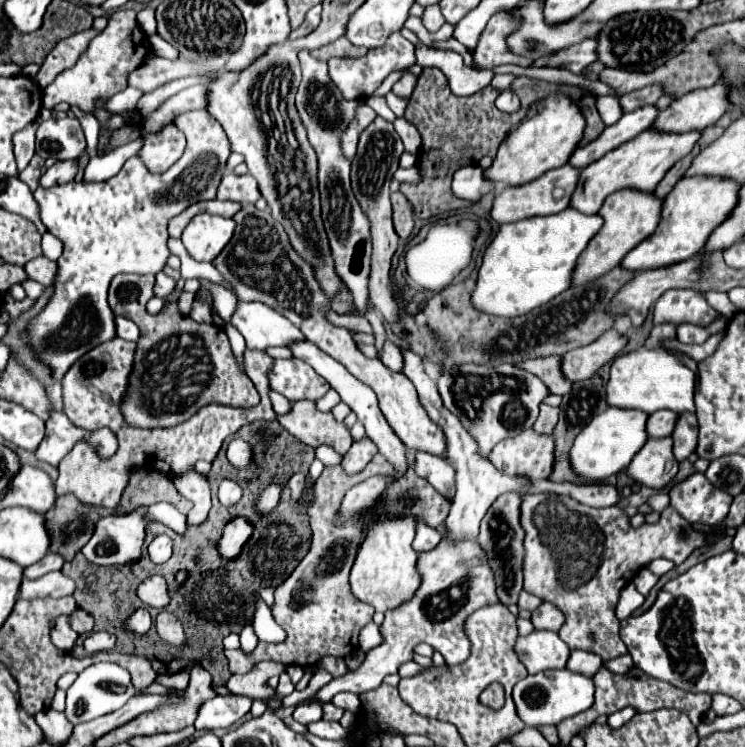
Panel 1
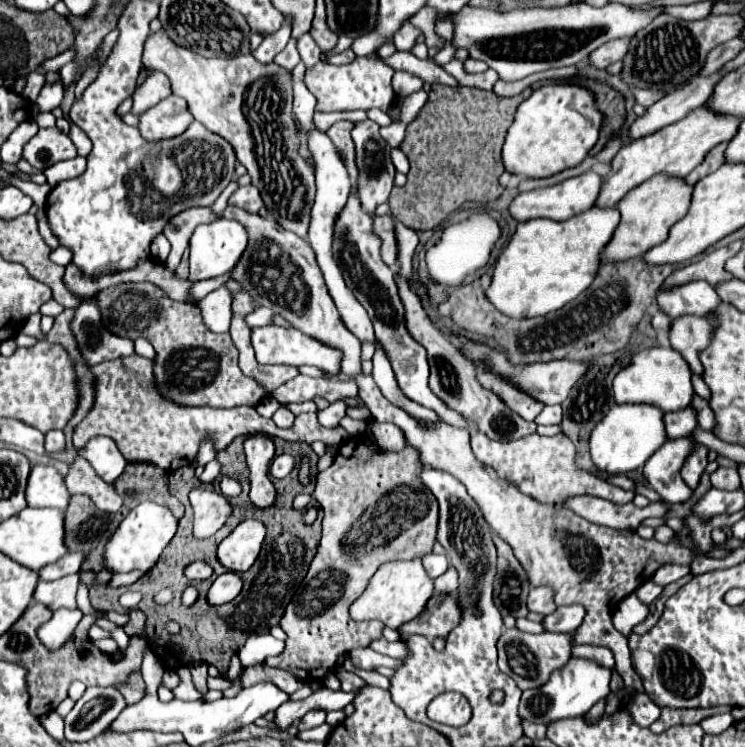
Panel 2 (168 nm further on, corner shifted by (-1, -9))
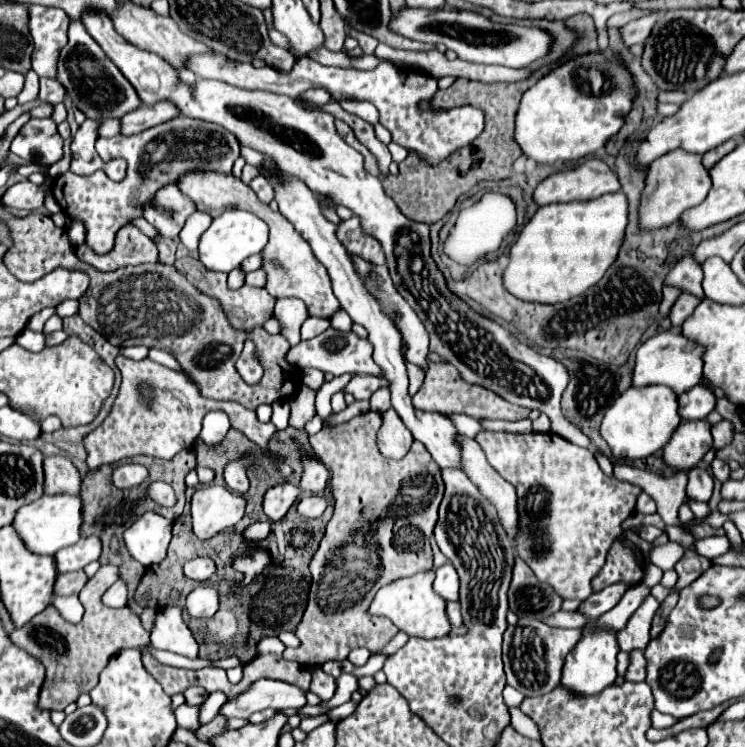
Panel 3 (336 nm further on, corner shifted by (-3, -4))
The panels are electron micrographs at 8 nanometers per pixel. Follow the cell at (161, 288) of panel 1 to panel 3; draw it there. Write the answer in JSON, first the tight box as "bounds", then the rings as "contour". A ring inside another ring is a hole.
{"bounds":[144,185,196,239],"contour":[[[166,185],[156,197],[156,205],[144,211],[144,219],[152,223],[162,237],[176,239],[184,221],[196,211],[194,201],[184,195],[176,185]]]}

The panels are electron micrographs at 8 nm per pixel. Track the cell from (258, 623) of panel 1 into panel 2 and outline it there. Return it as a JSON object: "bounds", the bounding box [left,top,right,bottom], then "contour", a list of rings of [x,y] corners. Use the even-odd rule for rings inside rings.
{"bounds":[238,634,284,668],"contour":[[[260,634],[260,636],[250,636],[246,640],[246,644],[238,652],[238,658],[242,668],[248,668],[264,662],[270,656],[278,656],[282,650],[284,650],[284,642],[278,642],[270,634]]]}

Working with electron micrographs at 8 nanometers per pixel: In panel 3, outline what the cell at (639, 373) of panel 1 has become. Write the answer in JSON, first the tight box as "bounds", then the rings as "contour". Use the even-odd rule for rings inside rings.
{"bounds":[632,331,702,395],"contour":[[[662,331],[650,339],[646,339],[636,351],[636,367],[632,373],[632,387],[648,387],[648,385],[666,385],[676,395],[682,395],[696,387],[702,379],[702,347],[694,341],[682,337],[676,331]]]}

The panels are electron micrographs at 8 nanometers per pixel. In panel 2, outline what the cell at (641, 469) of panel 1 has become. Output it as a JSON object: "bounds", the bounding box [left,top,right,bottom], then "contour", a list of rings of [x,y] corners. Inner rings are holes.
{"bounds":[644,438,694,504],"contour":[[[674,438],[666,440],[644,466],[644,476],[648,484],[664,498],[668,504],[682,504],[692,498],[692,490],[680,476],[682,464],[694,448],[694,438]]]}

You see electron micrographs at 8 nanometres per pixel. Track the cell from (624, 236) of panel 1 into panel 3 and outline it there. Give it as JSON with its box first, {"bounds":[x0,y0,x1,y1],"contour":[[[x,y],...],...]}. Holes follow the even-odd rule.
{"bounds":[640,151,710,229],"contour":[[[672,151],[666,153],[664,157],[658,157],[646,175],[644,181],[644,189],[642,189],[642,197],[640,197],[640,229],[662,229],[668,227],[672,223],[678,221],[680,213],[684,213],[686,209],[698,205],[710,187],[710,177],[708,171],[704,169],[704,165],[700,163],[702,157],[684,153],[684,151]]]}

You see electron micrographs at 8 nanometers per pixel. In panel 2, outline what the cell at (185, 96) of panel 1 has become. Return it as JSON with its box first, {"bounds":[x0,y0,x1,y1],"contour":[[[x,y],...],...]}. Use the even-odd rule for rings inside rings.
{"bounds":[138,94,194,140],"contour":[[[172,94],[162,102],[158,102],[156,106],[138,114],[138,120],[140,120],[138,130],[142,138],[162,140],[162,138],[174,138],[182,134],[194,118],[188,112],[186,100]]]}

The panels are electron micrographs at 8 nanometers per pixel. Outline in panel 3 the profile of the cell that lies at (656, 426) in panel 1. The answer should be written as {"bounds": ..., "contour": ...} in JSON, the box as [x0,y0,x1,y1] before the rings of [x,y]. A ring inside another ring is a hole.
{"bounds":[678,385,716,421],"contour":[[[698,385],[696,389],[690,389],[688,393],[684,393],[684,397],[678,397],[678,405],[680,405],[682,421],[706,419],[716,405],[716,397],[712,395],[710,389],[704,389],[704,385]]]}

